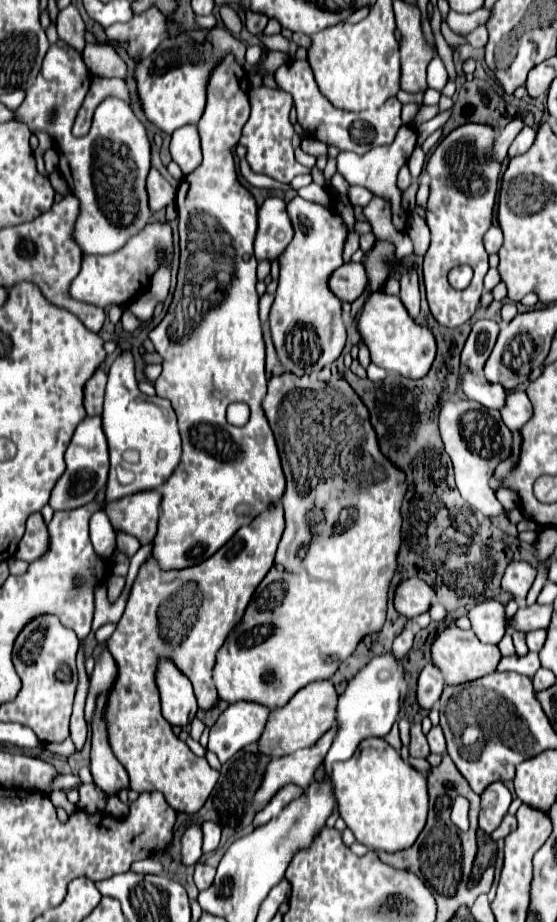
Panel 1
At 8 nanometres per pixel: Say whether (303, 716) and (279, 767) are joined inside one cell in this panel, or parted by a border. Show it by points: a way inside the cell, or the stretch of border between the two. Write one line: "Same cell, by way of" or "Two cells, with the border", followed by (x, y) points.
Two cells, with the border (273, 758), (287, 756), (296, 752), (296, 750), (313, 746), (330, 728), (337, 725)

